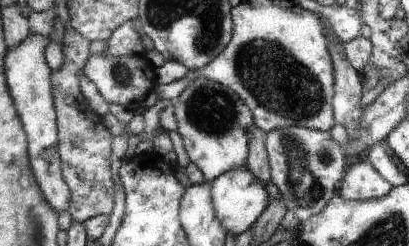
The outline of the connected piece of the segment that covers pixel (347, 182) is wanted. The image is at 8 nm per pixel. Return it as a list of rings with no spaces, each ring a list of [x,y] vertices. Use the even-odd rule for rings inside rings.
[[[361,157],[348,165],[338,193],[344,200],[365,201],[386,196],[393,186],[370,164],[368,158]]]

